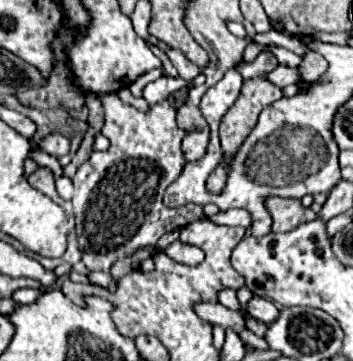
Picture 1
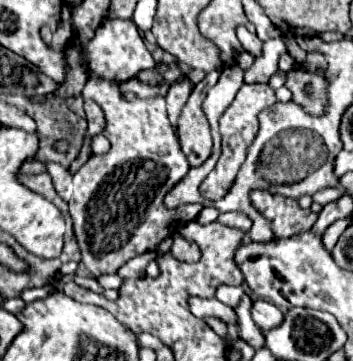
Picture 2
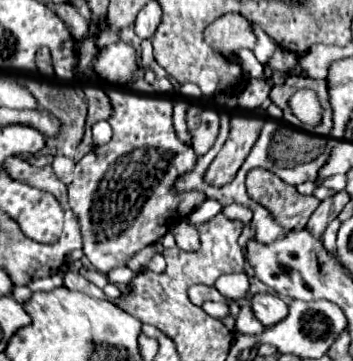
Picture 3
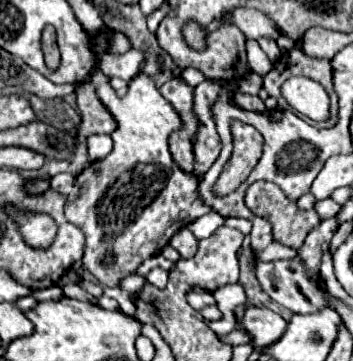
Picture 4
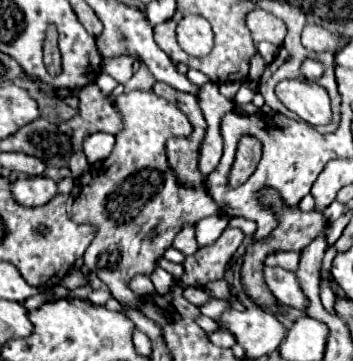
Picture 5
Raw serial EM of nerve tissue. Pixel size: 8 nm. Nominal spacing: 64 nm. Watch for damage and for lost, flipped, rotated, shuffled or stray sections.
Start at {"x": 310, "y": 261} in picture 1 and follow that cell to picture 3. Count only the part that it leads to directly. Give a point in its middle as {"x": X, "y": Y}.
{"x": 297, "y": 265}

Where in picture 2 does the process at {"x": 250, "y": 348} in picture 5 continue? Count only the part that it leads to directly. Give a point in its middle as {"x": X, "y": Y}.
{"x": 267, "y": 316}

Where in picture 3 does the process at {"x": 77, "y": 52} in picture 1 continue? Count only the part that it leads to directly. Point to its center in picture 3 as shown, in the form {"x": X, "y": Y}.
{"x": 115, "y": 64}

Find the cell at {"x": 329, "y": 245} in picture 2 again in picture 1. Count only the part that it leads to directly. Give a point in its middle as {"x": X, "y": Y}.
{"x": 339, "y": 223}

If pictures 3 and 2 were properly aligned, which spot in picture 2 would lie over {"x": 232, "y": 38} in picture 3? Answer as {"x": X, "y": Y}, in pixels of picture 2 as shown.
{"x": 234, "y": 25}

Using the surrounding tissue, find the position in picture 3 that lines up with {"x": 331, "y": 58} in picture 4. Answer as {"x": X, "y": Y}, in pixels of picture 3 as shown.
{"x": 329, "y": 72}

